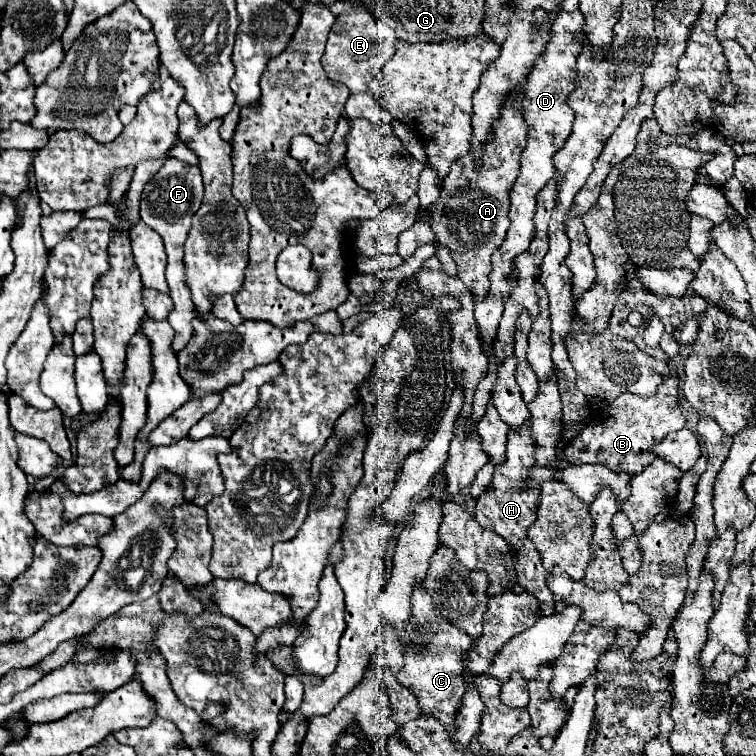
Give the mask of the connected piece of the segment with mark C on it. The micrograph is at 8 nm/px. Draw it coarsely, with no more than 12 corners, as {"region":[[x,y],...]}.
{"region":[[422,581],[398,633],[396,679],[452,725],[472,637],[448,623]]}

